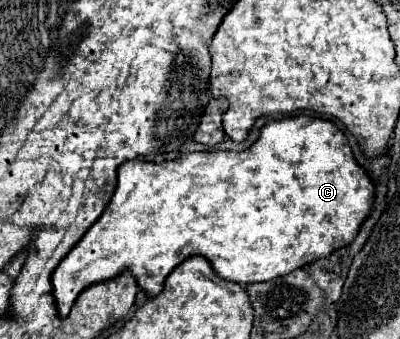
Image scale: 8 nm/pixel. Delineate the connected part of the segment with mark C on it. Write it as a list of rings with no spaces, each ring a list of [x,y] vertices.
[[[296,116],[296,118],[284,118],[284,120],[268,122],[260,132],[258,142],[246,152],[192,152],[192,154],[180,156],[178,160],[165,160],[163,162],[130,160],[130,162],[124,162],[118,168],[116,196],[112,196],[104,214],[92,224],[92,228],[82,236],[82,240],[64,256],[64,260],[52,272],[52,294],[56,300],[58,316],[60,318],[68,316],[74,300],[80,296],[82,290],[86,290],[92,284],[98,284],[100,280],[112,280],[126,270],[136,278],[140,290],[146,292],[148,298],[154,298],[162,292],[164,280],[168,278],[168,274],[190,256],[204,256],[220,278],[230,280],[230,282],[238,282],[238,284],[268,282],[268,280],[274,280],[278,276],[290,274],[292,270],[302,268],[314,260],[326,258],[334,250],[350,244],[354,240],[354,236],[358,234],[360,224],[368,218],[368,214],[372,210],[372,194],[374,194],[374,186],[372,186],[368,174],[356,164],[346,136],[330,120],[310,118],[310,116]]]

